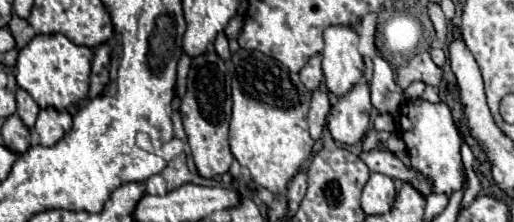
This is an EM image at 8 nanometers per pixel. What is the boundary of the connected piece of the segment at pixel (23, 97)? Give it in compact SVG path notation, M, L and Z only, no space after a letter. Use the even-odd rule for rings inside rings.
M18 89L18 91L16 91L16 103L18 103L16 113L18 113L20 119L24 121L24 125L32 129L34 123L36 123L36 115L38 115L38 111L40 111L38 103L36 103L24 89Z

